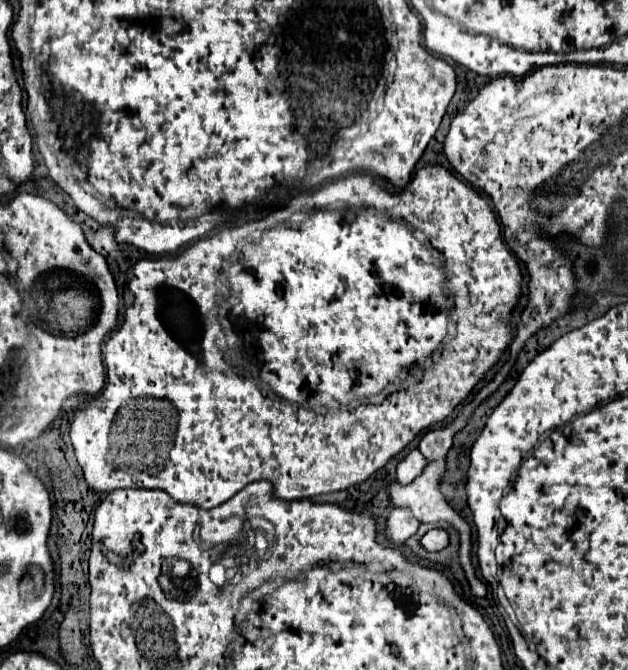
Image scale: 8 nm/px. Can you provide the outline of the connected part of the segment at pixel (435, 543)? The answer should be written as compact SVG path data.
M432 529L432 531L428 531L422 537L422 545L428 551L440 551L440 549L444 549L448 545L448 531L444 531L444 529Z

